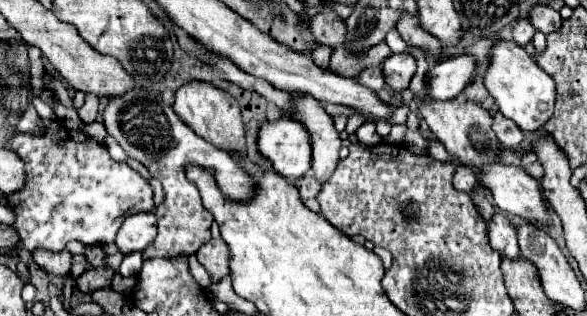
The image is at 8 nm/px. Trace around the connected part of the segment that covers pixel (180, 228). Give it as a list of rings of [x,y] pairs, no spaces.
[[[131,88],[131,92],[127,92],[127,96],[119,96],[119,100],[107,100],[103,110],[103,124],[109,136],[117,140],[117,144],[129,154],[129,158],[145,164],[151,170],[151,176],[157,178],[165,190],[165,202],[155,208],[159,234],[143,250],[143,258],[189,256],[211,238],[211,212],[203,208],[197,186],[187,180],[185,166],[197,164],[201,168],[215,170],[221,192],[231,200],[251,198],[255,182],[251,176],[247,176],[247,172],[239,168],[235,160],[231,160],[231,154],[211,146],[201,136],[195,136],[195,132],[191,132],[191,128],[187,128],[187,124],[179,120],[169,104],[155,96],[149,96],[145,90]]]

